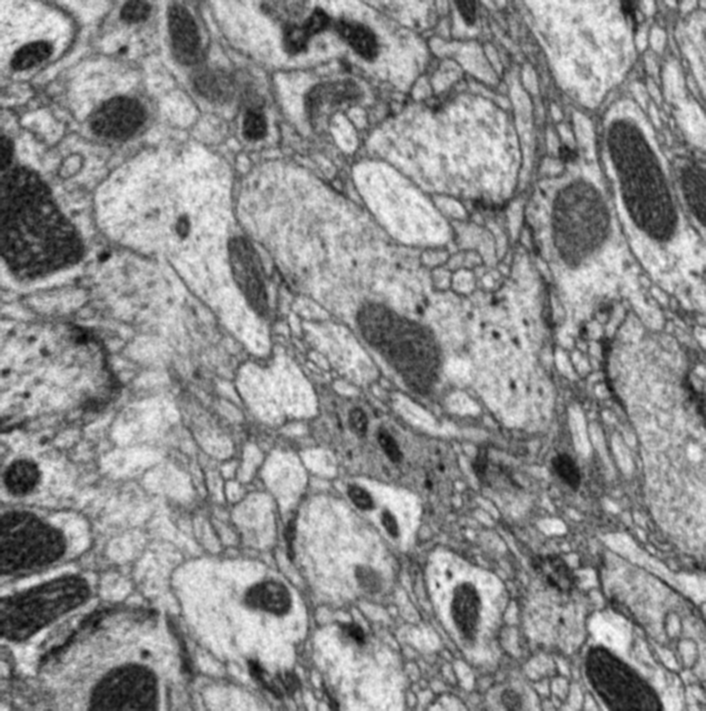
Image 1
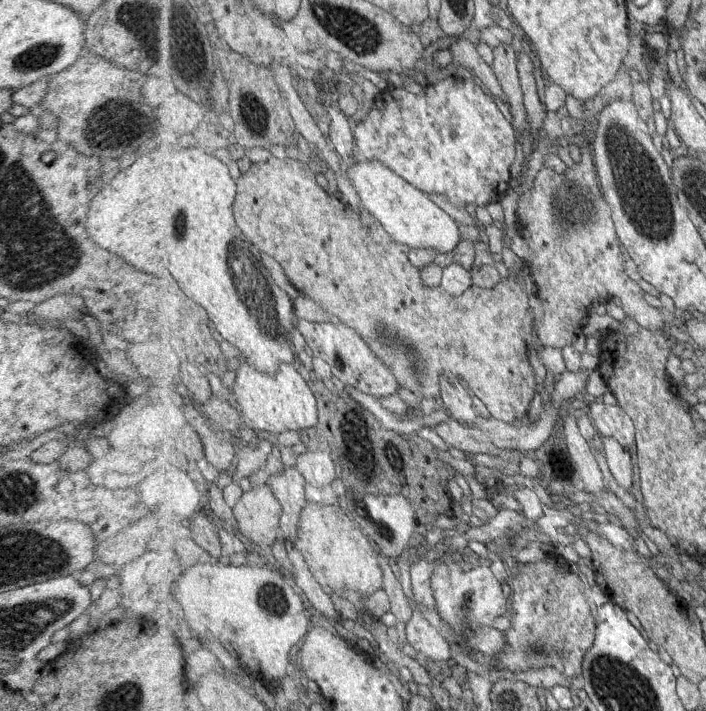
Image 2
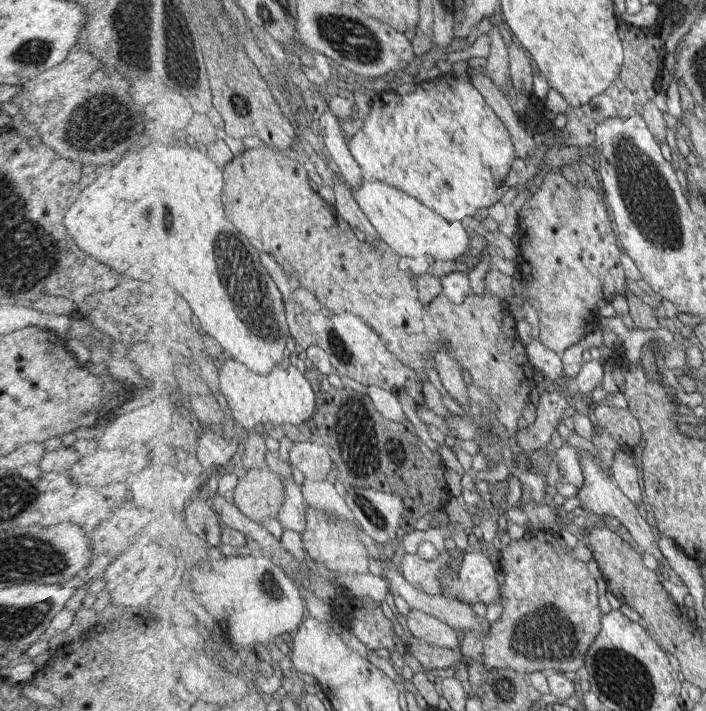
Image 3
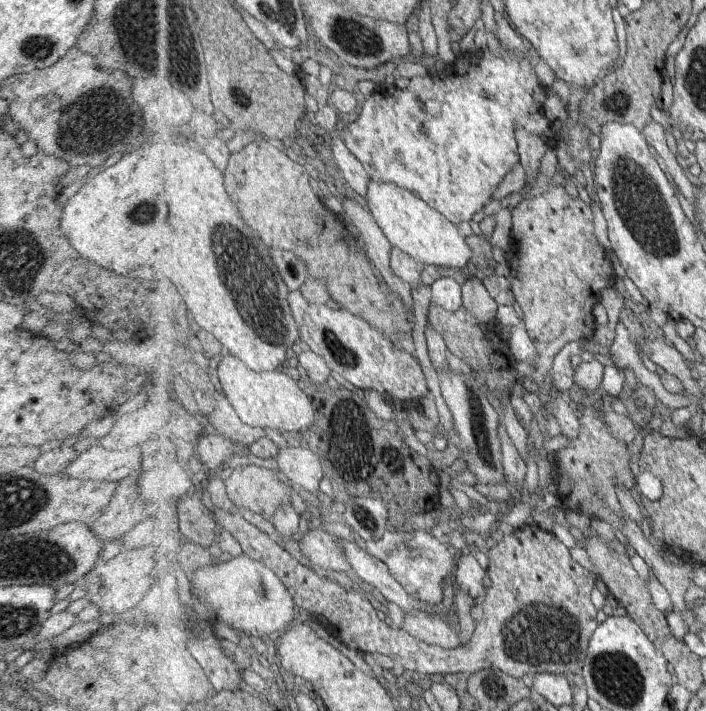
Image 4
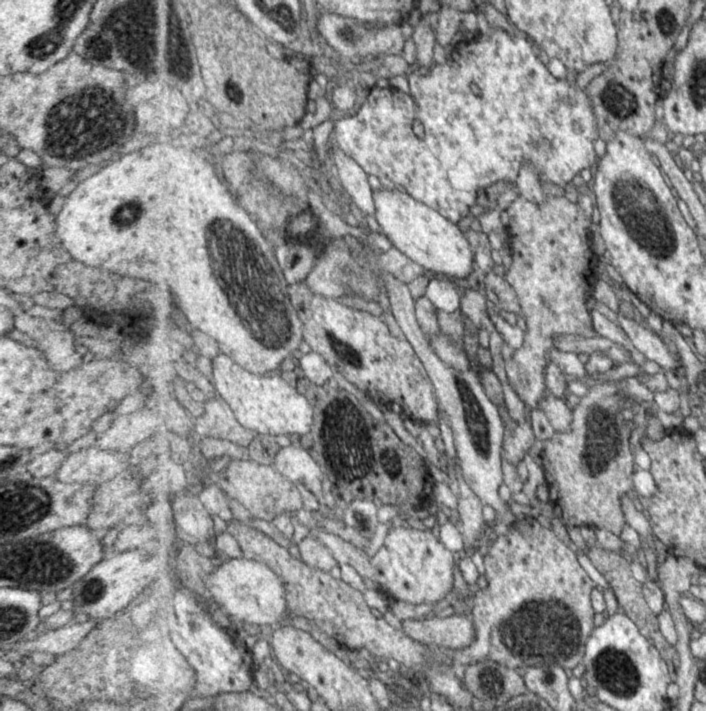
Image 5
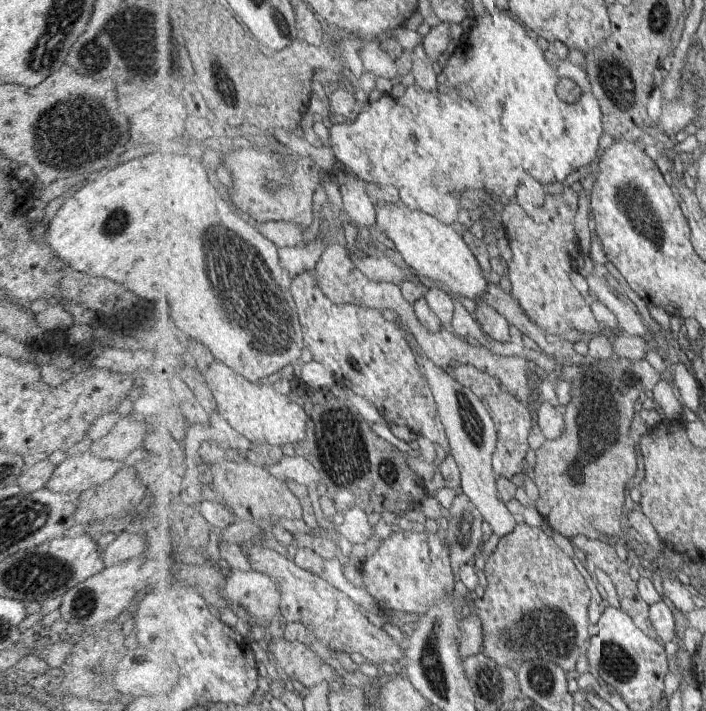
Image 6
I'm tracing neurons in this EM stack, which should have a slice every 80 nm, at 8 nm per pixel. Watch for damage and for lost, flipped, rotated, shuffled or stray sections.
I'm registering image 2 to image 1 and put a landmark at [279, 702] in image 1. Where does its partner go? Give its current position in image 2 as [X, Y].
[282, 708]

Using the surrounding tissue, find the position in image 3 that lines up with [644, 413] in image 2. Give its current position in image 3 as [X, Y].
[651, 416]

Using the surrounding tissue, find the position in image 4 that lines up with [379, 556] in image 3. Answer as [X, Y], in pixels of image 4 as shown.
[375, 559]

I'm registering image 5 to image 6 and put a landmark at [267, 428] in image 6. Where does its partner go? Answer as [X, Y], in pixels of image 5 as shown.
[266, 421]

